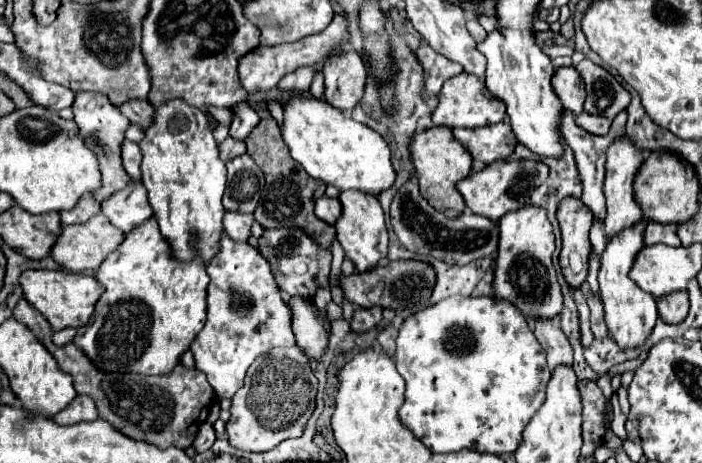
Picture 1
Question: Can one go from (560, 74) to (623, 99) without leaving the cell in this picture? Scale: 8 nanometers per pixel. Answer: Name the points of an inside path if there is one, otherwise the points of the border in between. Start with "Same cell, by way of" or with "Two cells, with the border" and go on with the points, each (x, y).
Two cells, with the border (576, 67), (576, 70), (580, 73), (580, 76), (584, 81), (585, 89), (587, 92), (587, 96), (584, 102), (584, 110)

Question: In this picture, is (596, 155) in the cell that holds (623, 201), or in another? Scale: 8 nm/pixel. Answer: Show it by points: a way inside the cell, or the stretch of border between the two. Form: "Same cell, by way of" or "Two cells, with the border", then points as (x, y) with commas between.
Two cells, with the border (603, 220), (606, 211), (603, 183), (605, 180), (607, 151), (611, 143), (627, 137)

